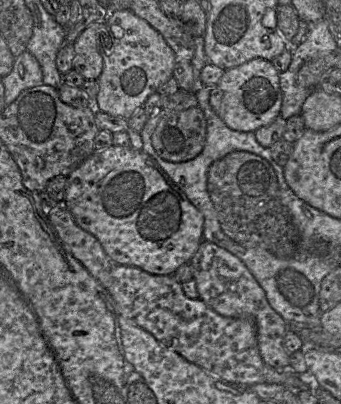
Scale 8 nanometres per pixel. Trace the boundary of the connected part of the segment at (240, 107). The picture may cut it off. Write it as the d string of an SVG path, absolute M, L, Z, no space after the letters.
M263 58L225 70L217 83L222 91L219 117L230 129L240 132L254 132L271 123L280 114L282 102L279 74L272 62Z

